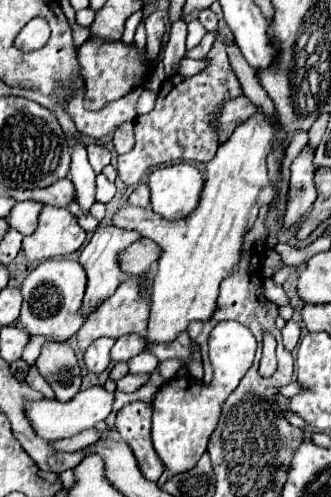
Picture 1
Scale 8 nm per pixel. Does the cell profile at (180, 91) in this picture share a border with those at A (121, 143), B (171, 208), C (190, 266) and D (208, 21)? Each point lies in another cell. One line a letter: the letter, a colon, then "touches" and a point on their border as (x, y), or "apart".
A: touches (134, 142)
B: touches (173, 162)
C: touches (215, 154)
D: touches (217, 25)

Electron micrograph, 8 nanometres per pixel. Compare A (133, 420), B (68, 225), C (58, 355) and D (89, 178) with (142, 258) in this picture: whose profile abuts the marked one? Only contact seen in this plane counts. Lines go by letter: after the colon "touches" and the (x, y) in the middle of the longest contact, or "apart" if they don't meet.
A: apart
B: apart
C: apart
D: apart

